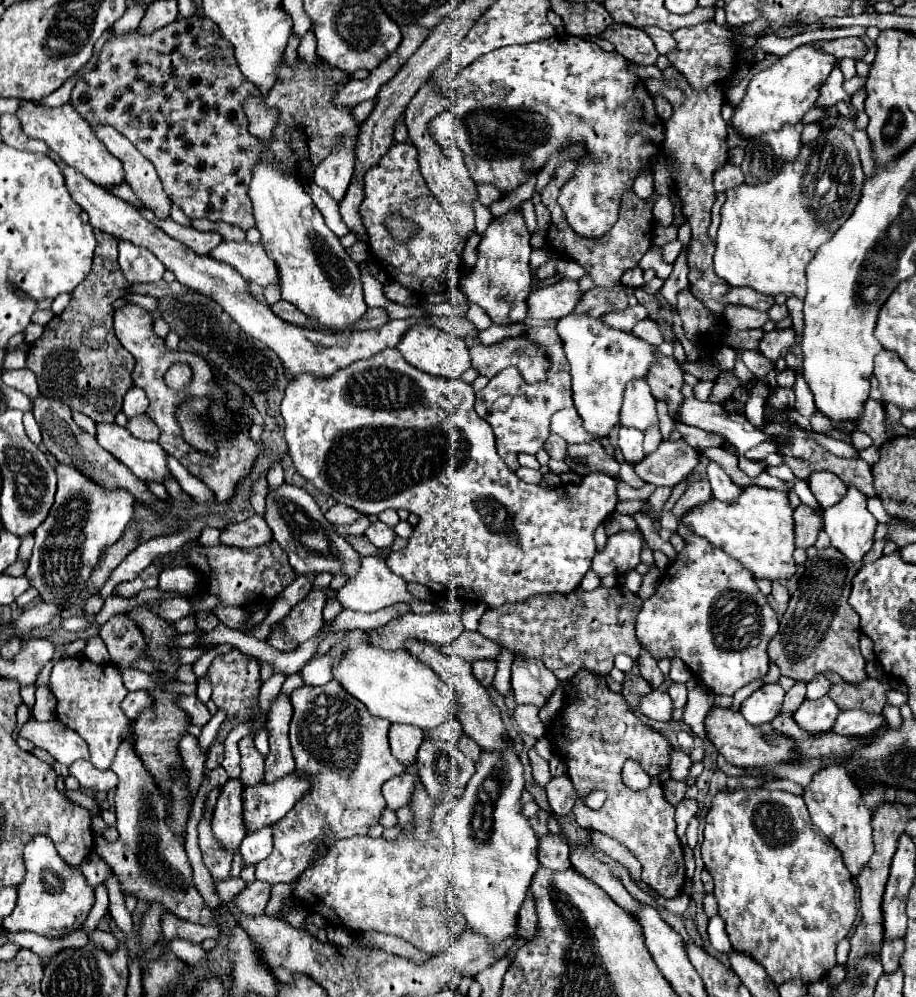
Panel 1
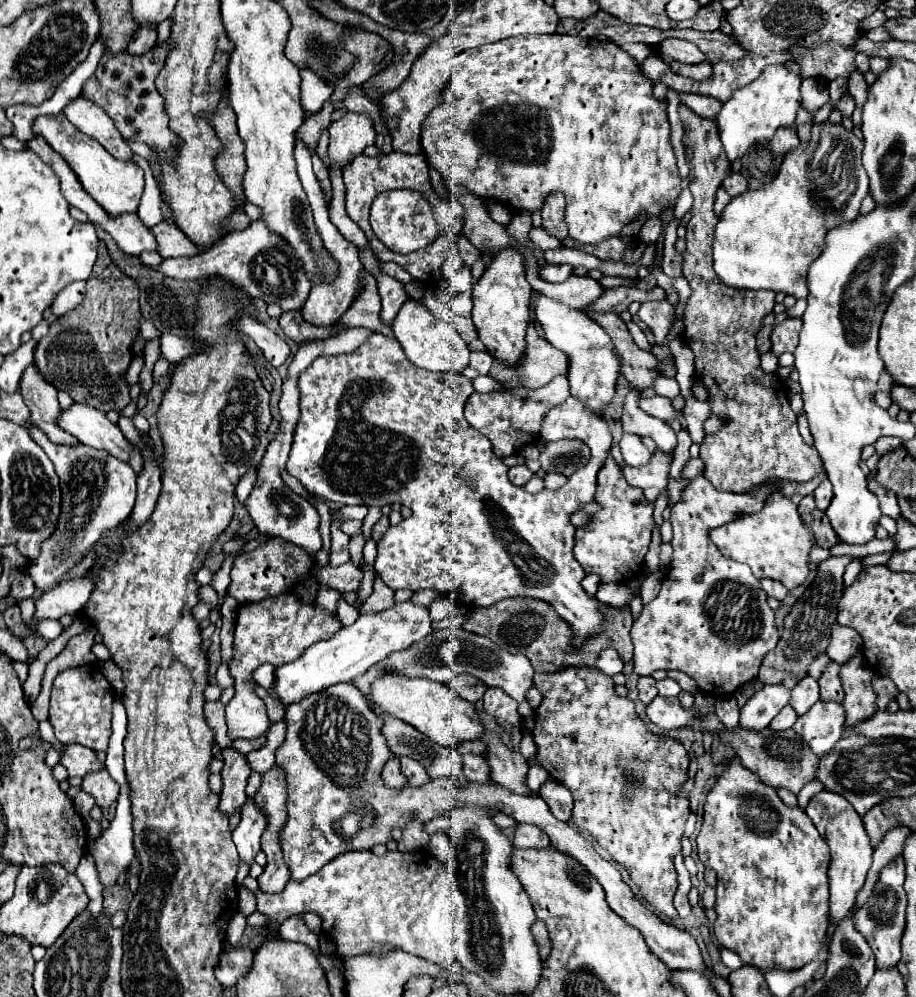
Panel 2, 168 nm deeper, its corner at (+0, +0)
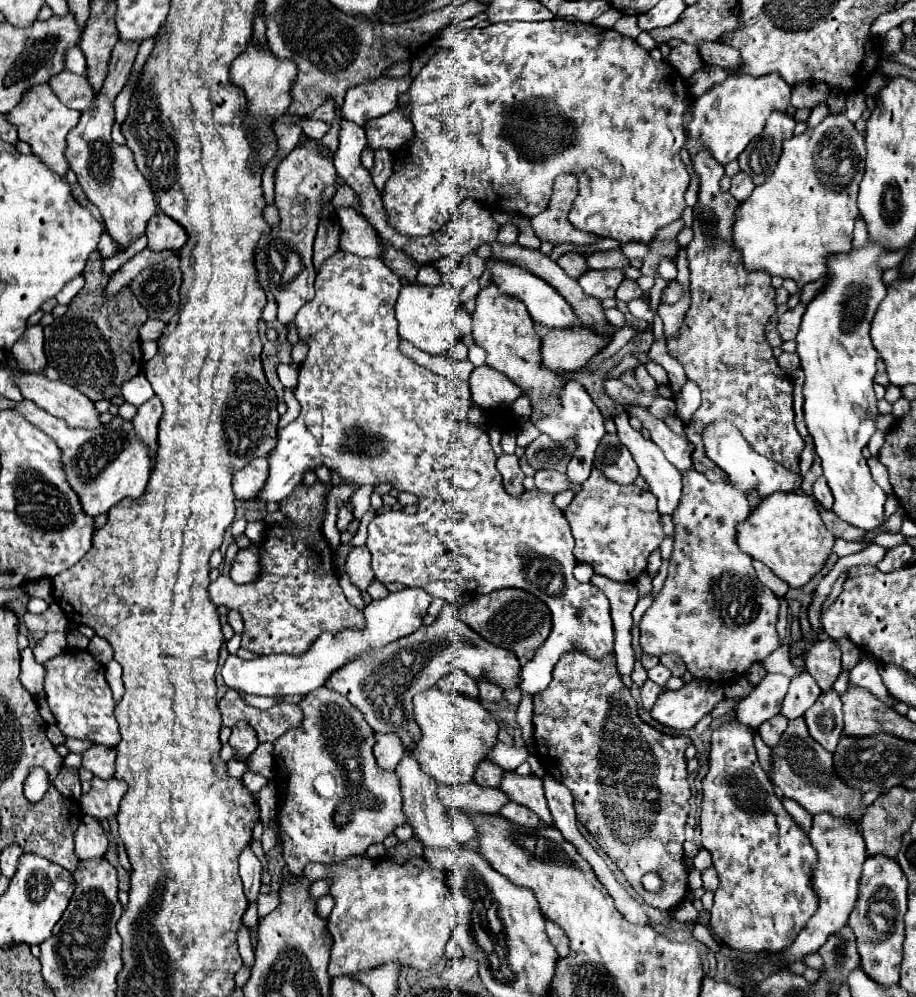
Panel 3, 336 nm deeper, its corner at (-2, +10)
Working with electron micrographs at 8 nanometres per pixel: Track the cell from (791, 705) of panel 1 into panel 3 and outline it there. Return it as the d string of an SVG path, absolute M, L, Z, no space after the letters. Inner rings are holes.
M777 714L759 726L759 734L767 746L773 746L773 744L777 744L777 740L785 732L785 728L787 728L787 718L783 714Z

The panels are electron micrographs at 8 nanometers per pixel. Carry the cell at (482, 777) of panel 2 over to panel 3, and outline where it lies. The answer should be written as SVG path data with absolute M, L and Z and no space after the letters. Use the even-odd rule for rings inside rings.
M481 760L477 764L473 780L481 786L499 786L501 784L501 772L503 772L503 768L499 768L495 762Z

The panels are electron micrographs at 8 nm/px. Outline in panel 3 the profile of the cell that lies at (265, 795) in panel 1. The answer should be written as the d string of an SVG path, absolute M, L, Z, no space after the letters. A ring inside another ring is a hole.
M245 846L241 856L239 856L239 876L243 880L245 886L245 896L249 902L257 900L259 894L259 886L261 886L261 862L259 858L253 854L251 846Z

